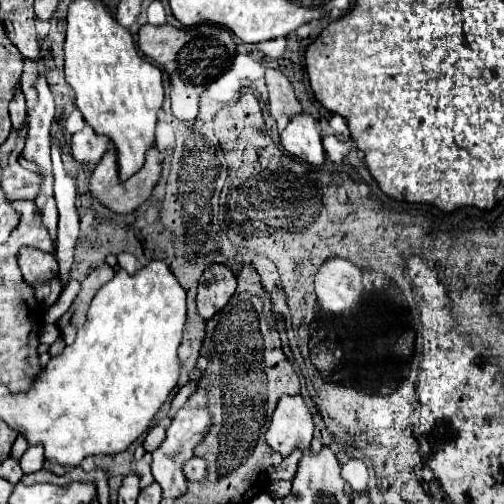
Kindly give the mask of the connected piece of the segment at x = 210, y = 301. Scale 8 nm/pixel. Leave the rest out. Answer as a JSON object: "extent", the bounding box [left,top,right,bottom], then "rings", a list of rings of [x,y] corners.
{"extent":[197,263,237,321],"rings":[[[211,263],[199,279],[199,289],[197,289],[199,315],[205,321],[209,321],[215,313],[219,313],[227,305],[235,289],[237,289],[237,275],[231,271],[231,267],[225,267],[221,263]]]}

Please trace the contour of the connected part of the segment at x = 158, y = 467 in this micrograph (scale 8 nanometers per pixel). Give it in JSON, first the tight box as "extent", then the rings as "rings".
{"extent":[153,407,211,499],"rings":[[[183,407],[173,419],[171,425],[167,429],[167,437],[161,443],[161,447],[157,451],[153,451],[153,477],[155,481],[161,485],[163,489],[163,497],[165,499],[177,499],[181,495],[187,493],[187,477],[183,473],[183,465],[185,461],[189,461],[195,451],[195,447],[203,441],[203,437],[209,433],[211,427],[211,415],[207,407]]]}

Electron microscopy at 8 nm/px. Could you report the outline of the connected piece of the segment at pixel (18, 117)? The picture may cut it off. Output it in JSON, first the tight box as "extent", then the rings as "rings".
{"extent":[9,93,27,131],"rings":[[[17,93],[17,95],[15,95],[15,101],[13,101],[11,107],[9,107],[13,131],[21,131],[21,129],[23,129],[23,123],[25,123],[25,109],[27,109],[25,97],[23,97],[23,93]]]}

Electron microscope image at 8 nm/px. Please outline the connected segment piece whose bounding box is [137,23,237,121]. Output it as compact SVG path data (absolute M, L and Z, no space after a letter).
M199 23L189 29L177 29L173 25L143 25L139 29L139 49L153 59L161 69L169 75L169 97L171 97L171 111L181 121L191 121L199 113L199 97L225 71L231 69L237 43L233 35L213 23Z

